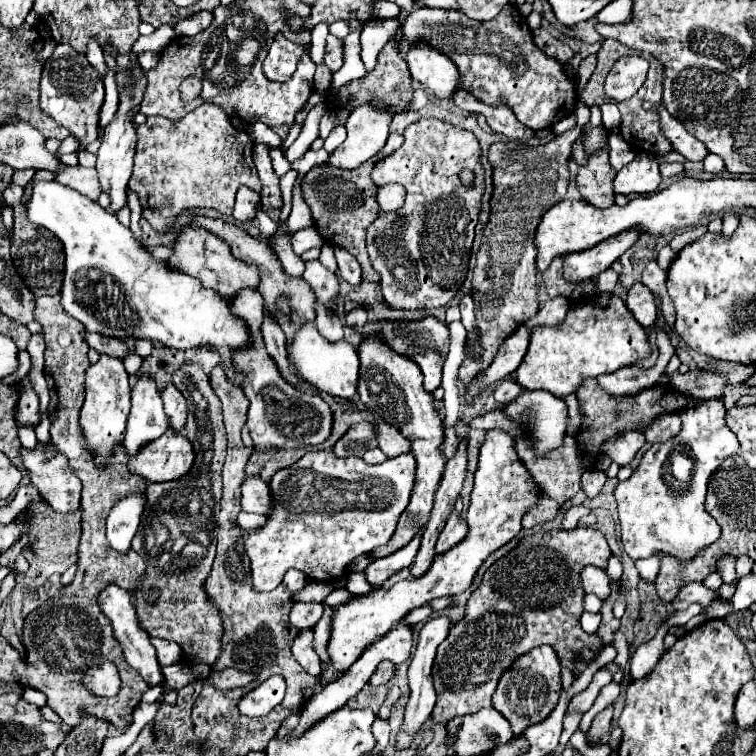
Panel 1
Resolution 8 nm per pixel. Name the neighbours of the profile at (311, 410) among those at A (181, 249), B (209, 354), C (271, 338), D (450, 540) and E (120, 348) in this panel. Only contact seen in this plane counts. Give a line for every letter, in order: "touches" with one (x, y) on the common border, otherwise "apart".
A: touches (243, 289)
B: touches (234, 368)
C: touches (272, 357)
D: apart
E: apart

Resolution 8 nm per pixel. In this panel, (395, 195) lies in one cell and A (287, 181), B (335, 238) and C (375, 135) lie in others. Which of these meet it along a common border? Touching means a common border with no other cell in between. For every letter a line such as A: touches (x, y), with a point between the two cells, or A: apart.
A: apart
B: touches (376, 199)
C: apart

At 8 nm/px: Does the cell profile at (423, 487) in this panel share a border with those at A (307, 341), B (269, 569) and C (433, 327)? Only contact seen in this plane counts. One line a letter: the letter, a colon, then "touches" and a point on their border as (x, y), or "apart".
A: touches (358, 373)
B: touches (406, 504)
C: touches (405, 356)

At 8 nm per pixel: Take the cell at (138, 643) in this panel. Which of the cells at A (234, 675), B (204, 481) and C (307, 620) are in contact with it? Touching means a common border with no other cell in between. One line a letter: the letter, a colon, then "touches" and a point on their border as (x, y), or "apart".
A: apart
B: touches (137, 616)
C: apart

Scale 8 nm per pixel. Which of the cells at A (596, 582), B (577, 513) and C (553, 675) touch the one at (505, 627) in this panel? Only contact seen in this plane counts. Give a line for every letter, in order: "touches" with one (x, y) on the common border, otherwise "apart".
A: touches (582, 569)
B: touches (570, 529)
C: touches (519, 657)

